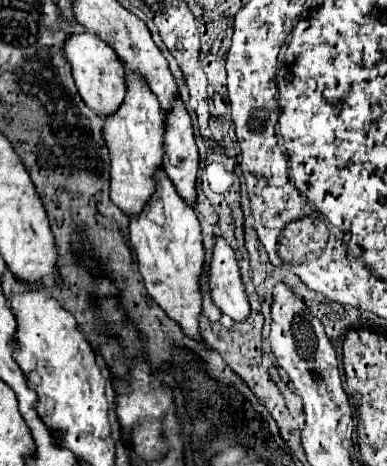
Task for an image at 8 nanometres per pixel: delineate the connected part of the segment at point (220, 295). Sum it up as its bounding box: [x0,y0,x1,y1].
[208,236,250,320]

